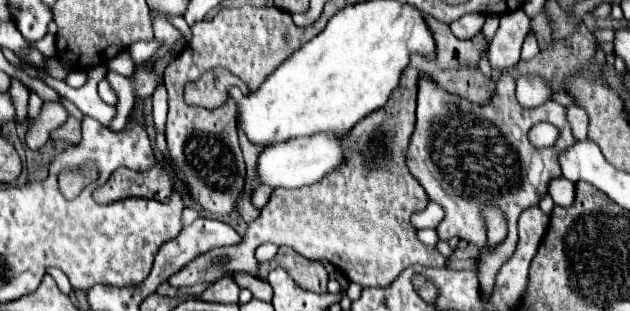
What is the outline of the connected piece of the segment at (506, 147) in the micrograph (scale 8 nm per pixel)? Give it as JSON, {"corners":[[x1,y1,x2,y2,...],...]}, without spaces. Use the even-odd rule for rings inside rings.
{"corners":[[501,71,495,93,481,105,447,93,425,75,419,79,417,125,409,141,407,165,427,191,429,201,439,203,445,209,445,217,437,225,439,239,447,241,459,237,483,249,487,227,481,209,485,205,499,207,507,221,509,235,505,243,501,243,491,255,481,255,479,281,485,295,493,289,495,273,501,263,515,251,517,219,525,209,539,205,549,191,551,179,563,177,559,155,575,143,577,139,567,121,567,109,555,101,547,101,535,109,521,107,515,97,515,79,507,71],[537,121,549,121,561,131,555,147,535,149,529,143,527,131]]}

